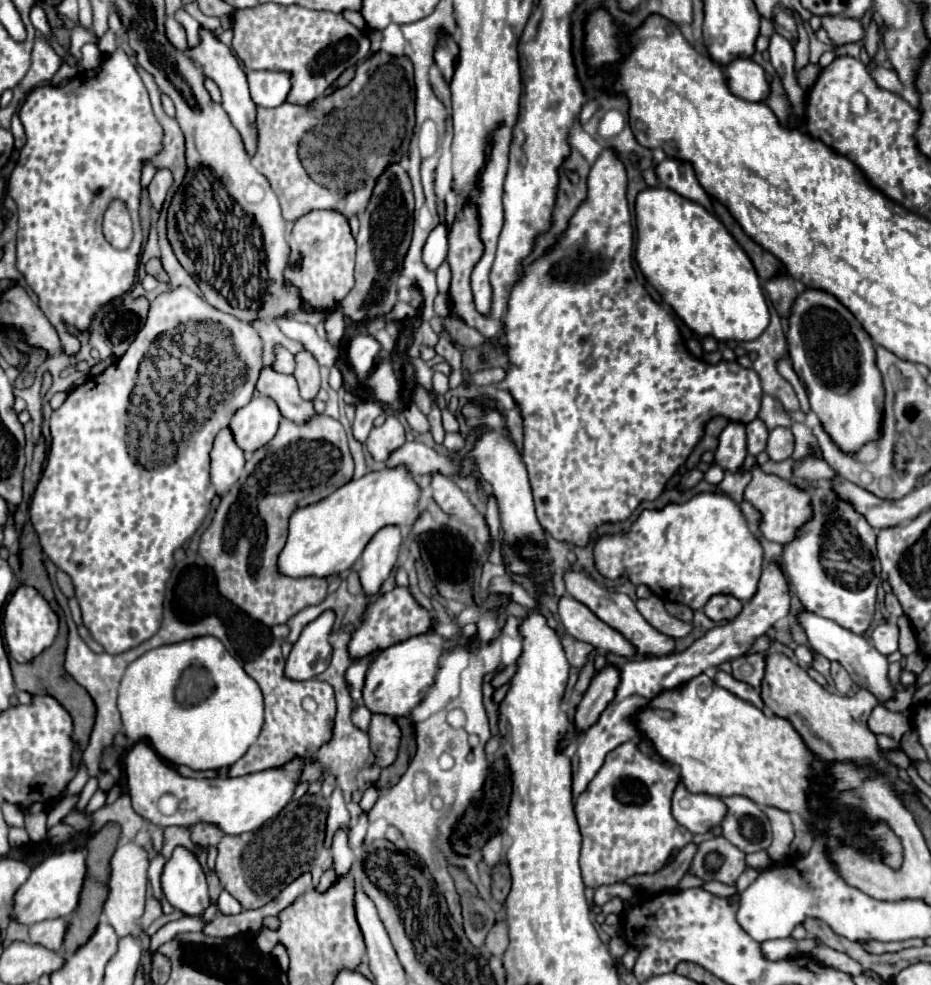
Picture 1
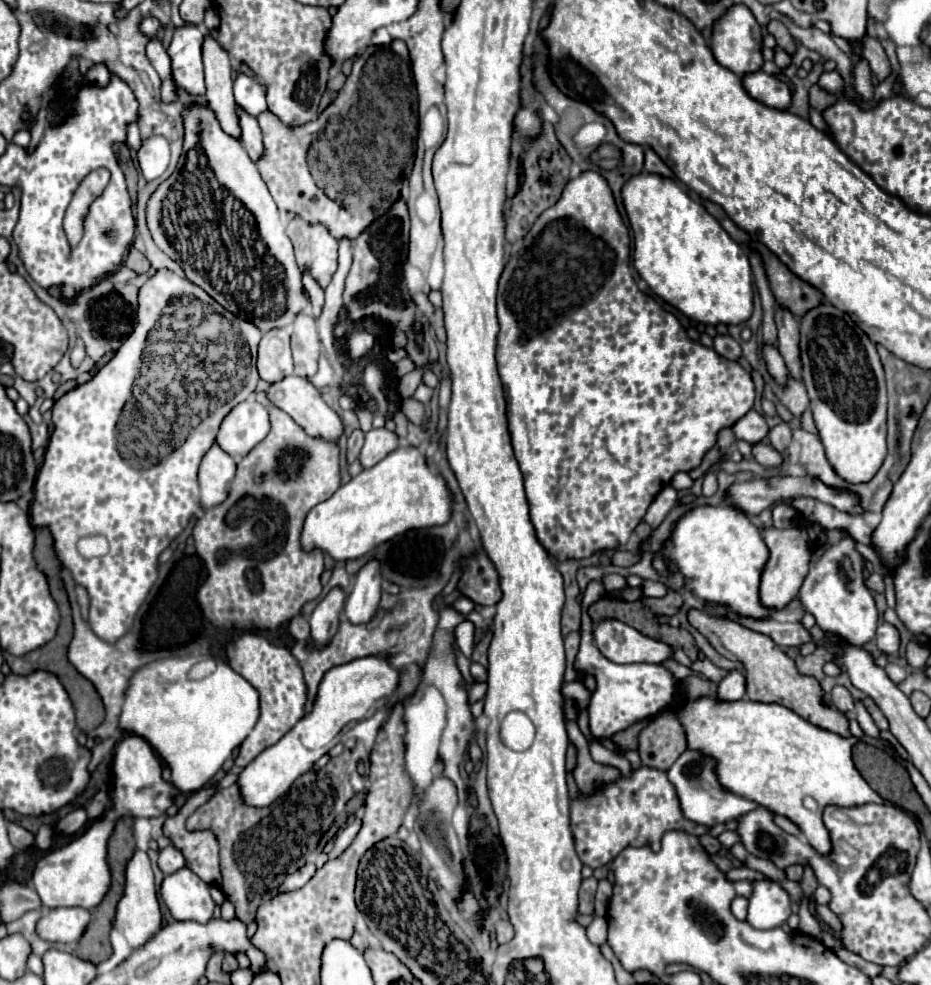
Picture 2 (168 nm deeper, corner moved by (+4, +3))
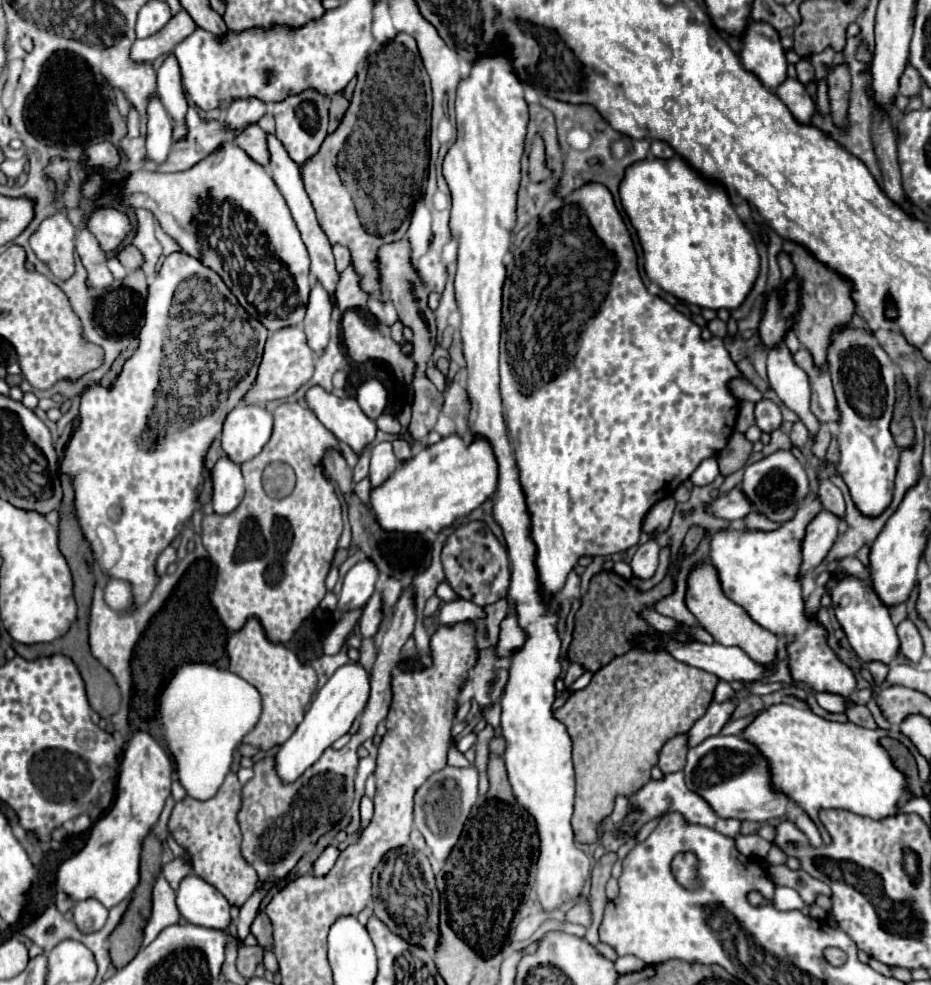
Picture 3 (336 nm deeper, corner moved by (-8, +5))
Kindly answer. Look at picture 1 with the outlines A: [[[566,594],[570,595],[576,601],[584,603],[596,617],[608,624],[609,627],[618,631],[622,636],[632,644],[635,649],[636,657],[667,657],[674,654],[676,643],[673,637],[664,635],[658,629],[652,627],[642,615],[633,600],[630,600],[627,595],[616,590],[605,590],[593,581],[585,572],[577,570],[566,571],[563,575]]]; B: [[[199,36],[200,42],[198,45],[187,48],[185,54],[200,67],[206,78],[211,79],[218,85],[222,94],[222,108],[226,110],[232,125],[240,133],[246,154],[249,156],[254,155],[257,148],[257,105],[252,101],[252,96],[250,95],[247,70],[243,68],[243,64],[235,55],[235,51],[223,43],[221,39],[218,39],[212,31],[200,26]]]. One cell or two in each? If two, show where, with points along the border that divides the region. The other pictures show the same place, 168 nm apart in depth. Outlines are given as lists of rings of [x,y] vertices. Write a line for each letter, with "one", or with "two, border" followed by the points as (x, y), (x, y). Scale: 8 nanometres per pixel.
A: one
B: one

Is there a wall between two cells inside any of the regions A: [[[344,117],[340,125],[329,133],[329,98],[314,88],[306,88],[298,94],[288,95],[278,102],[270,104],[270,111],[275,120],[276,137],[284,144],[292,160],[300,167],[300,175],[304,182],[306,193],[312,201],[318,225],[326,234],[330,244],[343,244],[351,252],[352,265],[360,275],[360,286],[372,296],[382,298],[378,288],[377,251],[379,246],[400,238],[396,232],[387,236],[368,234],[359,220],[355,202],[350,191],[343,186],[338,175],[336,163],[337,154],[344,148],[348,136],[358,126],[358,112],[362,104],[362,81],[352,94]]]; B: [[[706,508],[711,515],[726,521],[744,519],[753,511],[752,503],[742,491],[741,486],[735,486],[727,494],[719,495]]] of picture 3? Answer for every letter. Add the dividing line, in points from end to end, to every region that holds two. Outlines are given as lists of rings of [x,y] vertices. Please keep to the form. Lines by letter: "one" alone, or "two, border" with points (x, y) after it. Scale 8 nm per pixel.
A: two, border (328, 132), (323, 137), (317, 150), (301, 167)
B: one

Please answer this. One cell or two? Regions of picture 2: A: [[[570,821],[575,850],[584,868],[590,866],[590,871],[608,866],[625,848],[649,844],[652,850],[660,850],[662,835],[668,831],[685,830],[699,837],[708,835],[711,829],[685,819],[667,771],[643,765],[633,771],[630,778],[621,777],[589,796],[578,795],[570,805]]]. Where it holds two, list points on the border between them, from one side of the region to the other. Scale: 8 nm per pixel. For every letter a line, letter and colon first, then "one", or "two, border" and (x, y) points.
A: one

